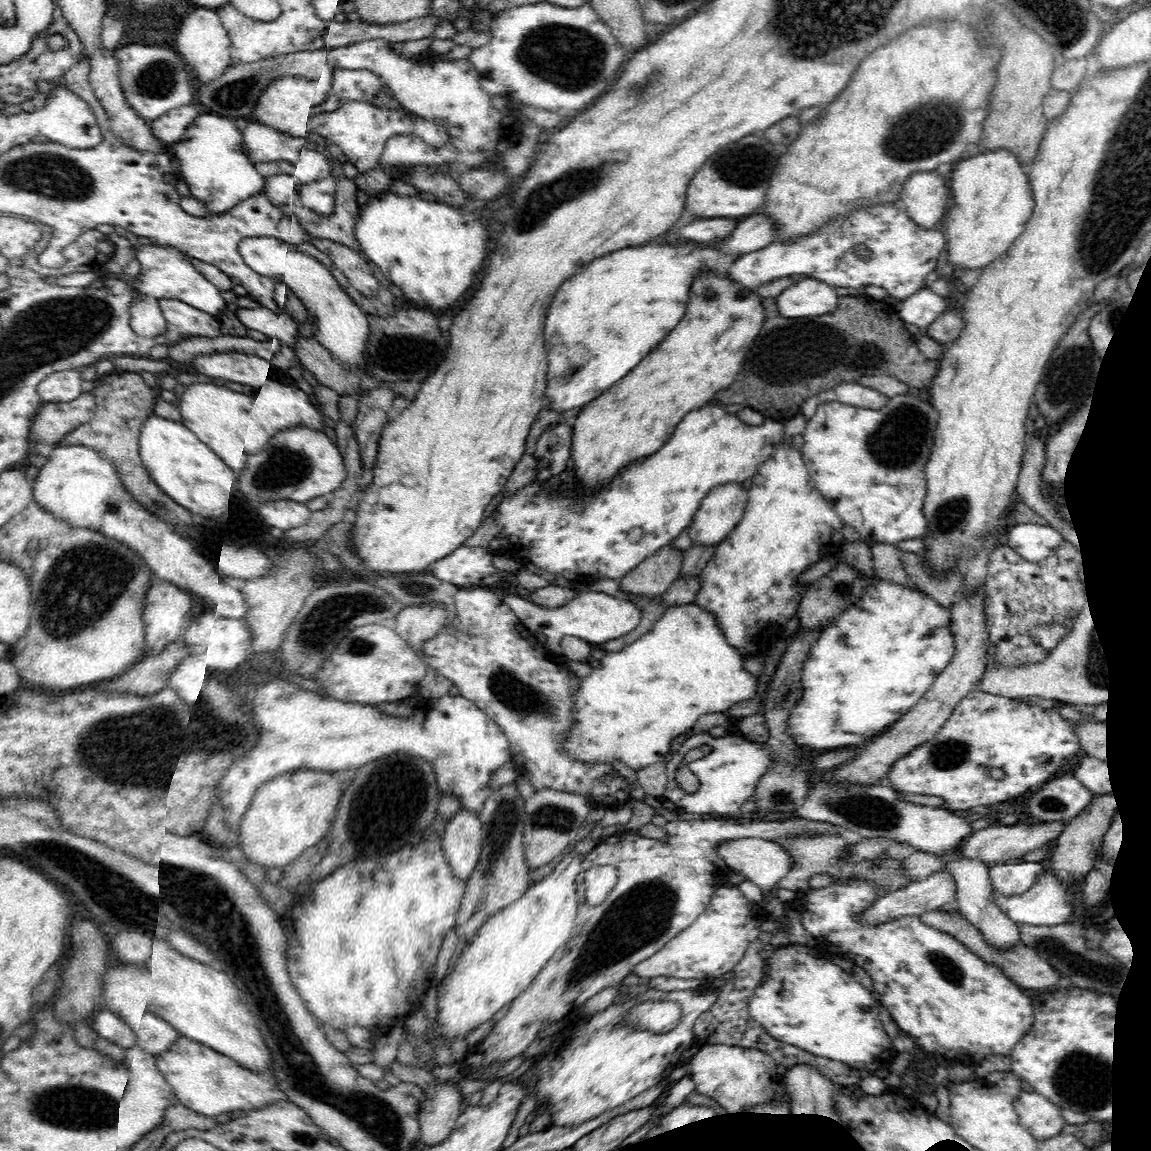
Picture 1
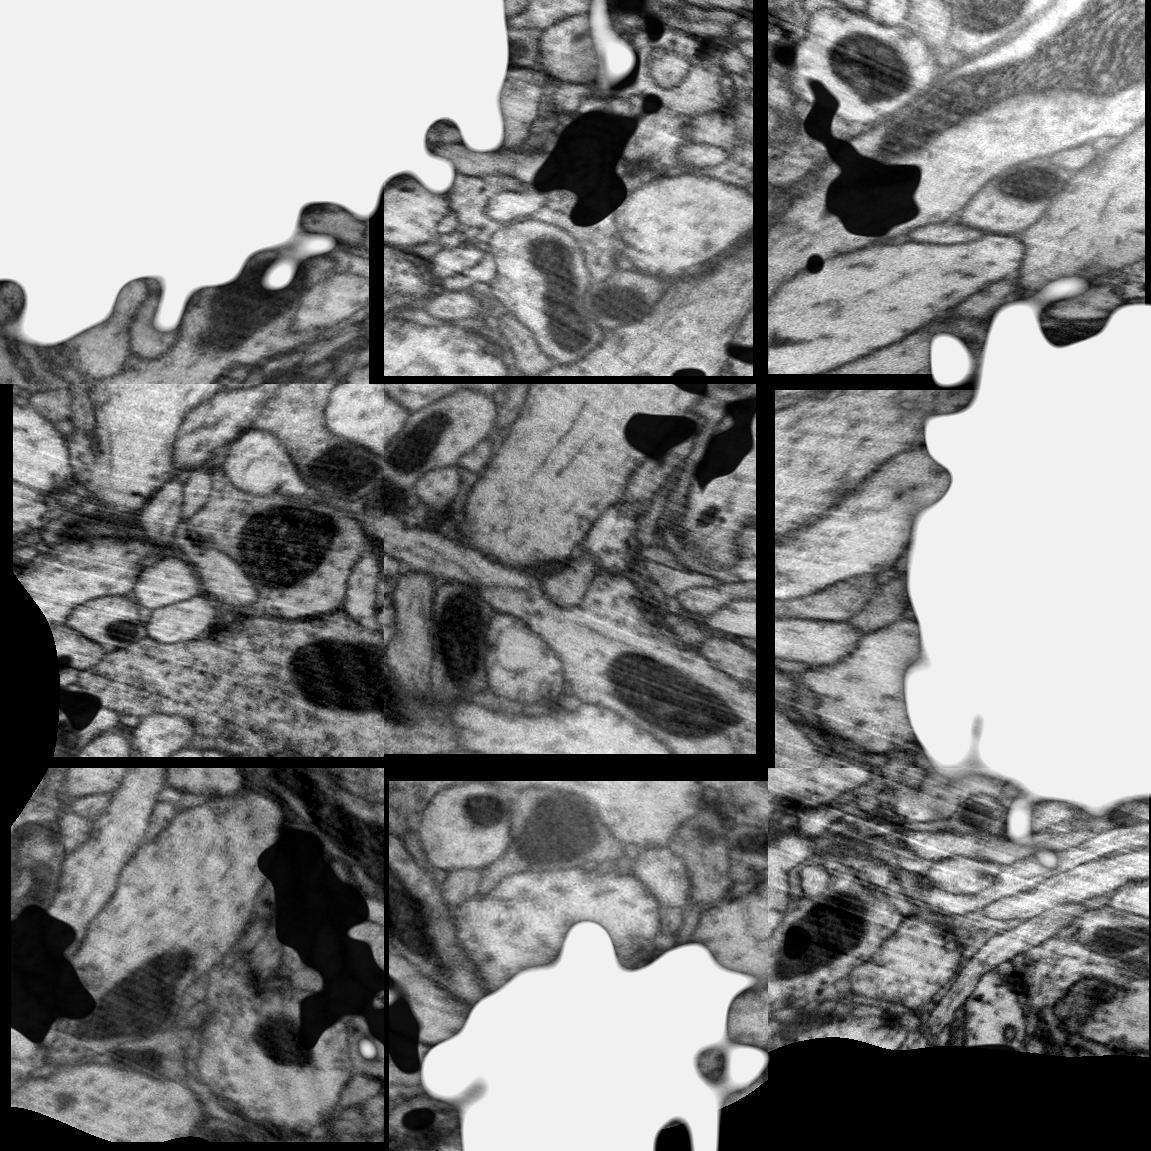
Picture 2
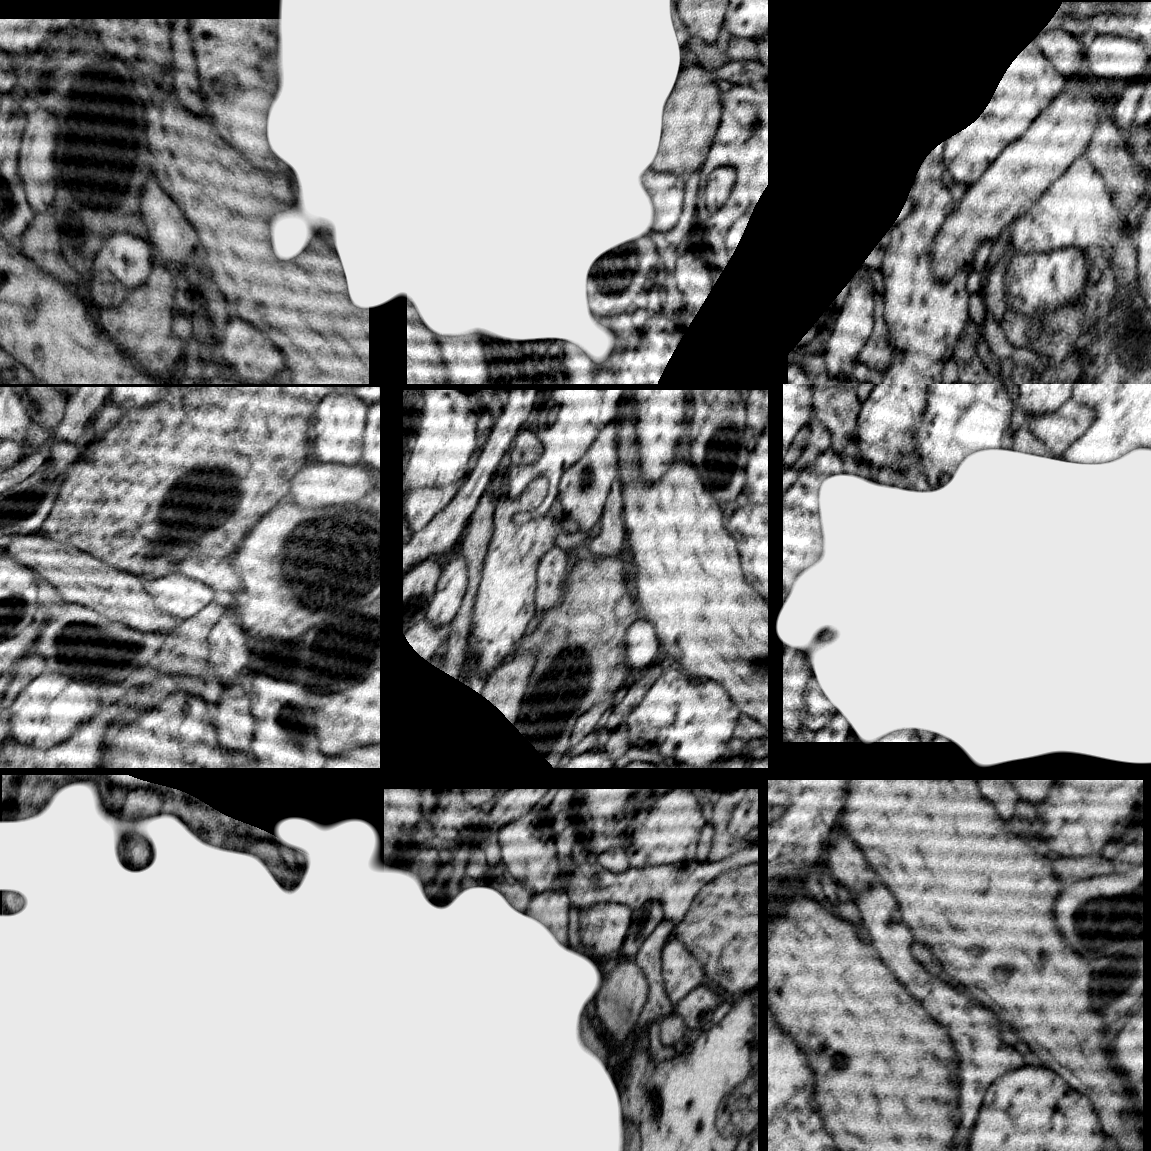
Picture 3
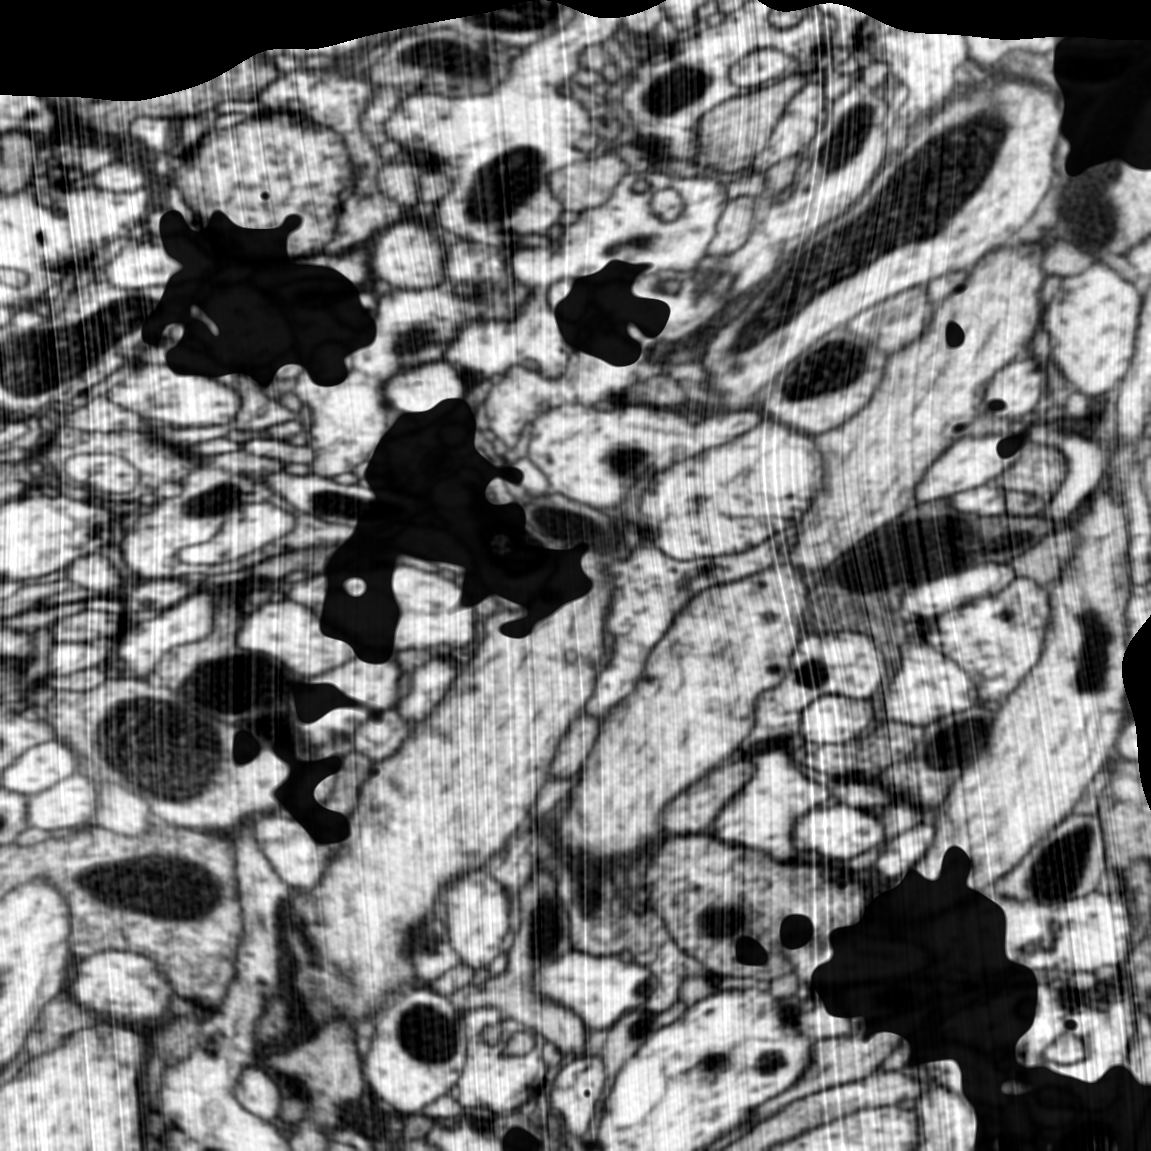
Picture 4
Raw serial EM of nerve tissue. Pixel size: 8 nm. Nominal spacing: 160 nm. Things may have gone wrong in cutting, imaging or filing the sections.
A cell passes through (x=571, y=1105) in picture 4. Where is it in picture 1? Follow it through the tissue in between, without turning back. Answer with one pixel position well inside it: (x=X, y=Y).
(x=465, y=842)

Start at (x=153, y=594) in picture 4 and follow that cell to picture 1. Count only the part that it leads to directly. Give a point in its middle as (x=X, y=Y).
(x=65, y=386)

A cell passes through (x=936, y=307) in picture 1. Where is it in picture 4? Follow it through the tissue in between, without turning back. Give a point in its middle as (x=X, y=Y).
(x=983, y=501)

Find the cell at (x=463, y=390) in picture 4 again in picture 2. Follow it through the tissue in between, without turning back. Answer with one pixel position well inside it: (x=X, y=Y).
(x=470, y=160)

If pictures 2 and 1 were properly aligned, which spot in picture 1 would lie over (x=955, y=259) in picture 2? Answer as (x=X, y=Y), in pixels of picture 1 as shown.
(x=695, y=252)

